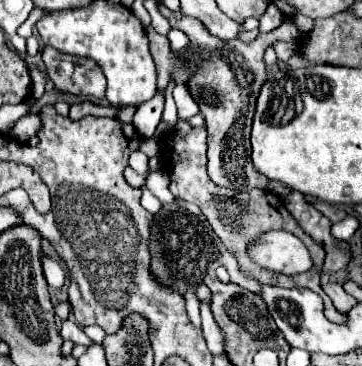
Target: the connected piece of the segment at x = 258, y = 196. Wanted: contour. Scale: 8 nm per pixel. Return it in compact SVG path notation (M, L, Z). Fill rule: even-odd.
M202 126L202 128L194 128L186 138L176 138L176 134L172 134L168 138L166 136L162 138L162 148L164 146L172 146L172 152L170 152L170 158L168 158L168 170L170 170L170 180L172 180L170 182L172 194L178 196L178 198L182 198L182 200L188 200L188 202L194 202L196 206L200 206L202 214L206 216L206 220L210 222L212 230L218 234L218 238L222 240L222 244L236 256L240 272L244 272L246 276L258 280L260 284L272 284L272 286L284 286L284 288L304 286L304 288L314 290L324 300L326 318L330 322L342 324L346 320L346 314L340 314L334 308L334 304L330 302L330 298L322 292L318 272L304 272L304 274L298 274L298 276L282 276L282 274L276 274L276 272L268 272L266 268L256 268L256 264L252 264L252 258L248 256L248 240L256 240L256 236L260 236L260 234L264 234L268 230L274 230L274 228L288 230L288 232L300 236L302 240L306 240L306 244L312 246L308 250L312 252L312 258L314 258L316 264L324 262L324 250L320 246L316 246L310 238L306 238L306 234L300 230L300 226L296 224L296 220L284 208L284 202L278 196L274 196L272 192L262 190L262 188L254 188L252 192L246 192L246 194L236 194L236 192L230 192L230 196L222 194L220 188L216 184L212 184L212 180L206 174L208 161L207 136L207 130Z

